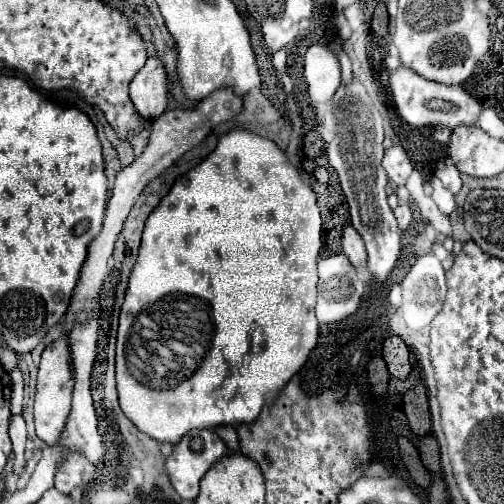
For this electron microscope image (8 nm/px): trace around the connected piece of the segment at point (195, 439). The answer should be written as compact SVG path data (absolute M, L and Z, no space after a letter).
M211 429L189 431L179 447L167 457L167 473L175 491L183 499L195 499L199 495L199 481L209 467L229 453L227 445Z

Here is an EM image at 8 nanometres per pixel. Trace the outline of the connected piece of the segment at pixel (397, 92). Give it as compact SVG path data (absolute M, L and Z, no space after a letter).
M399 67L397 71L391 73L389 79L393 97L395 97L395 105L399 115L411 125L411 127L425 127L425 125L447 125L451 129L459 127L459 125L475 125L483 105L463 89L463 85L441 85L435 81L429 81L421 75L417 75L415 71L407 69L407 67Z

